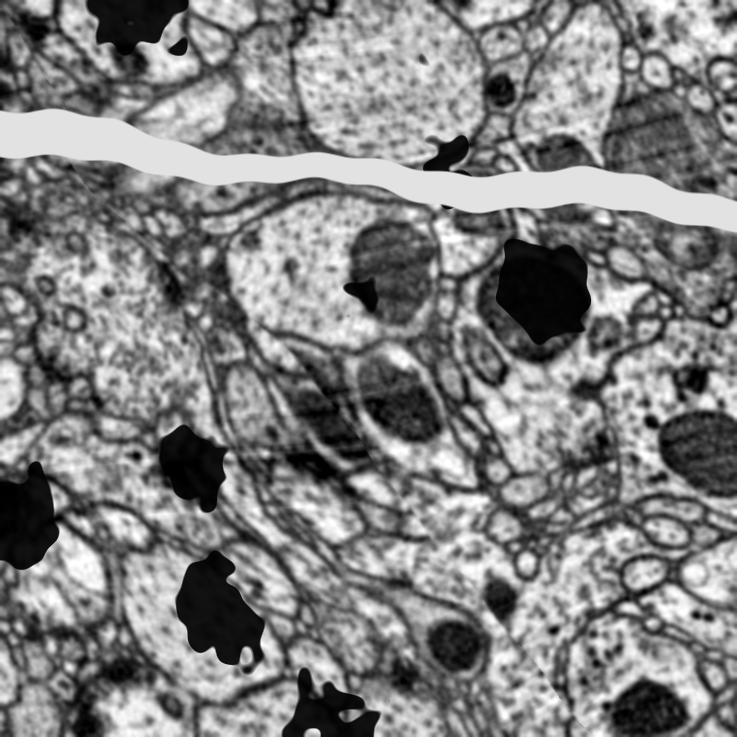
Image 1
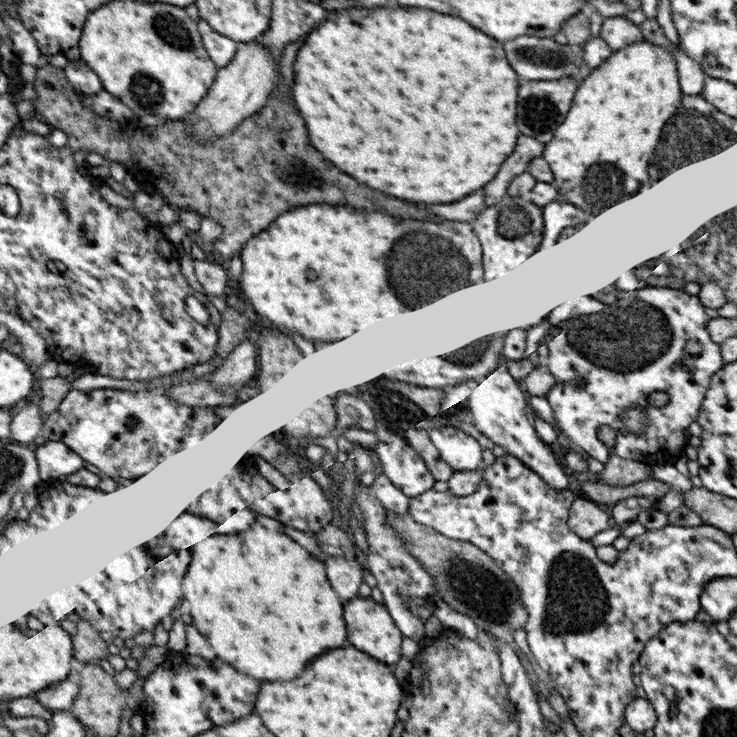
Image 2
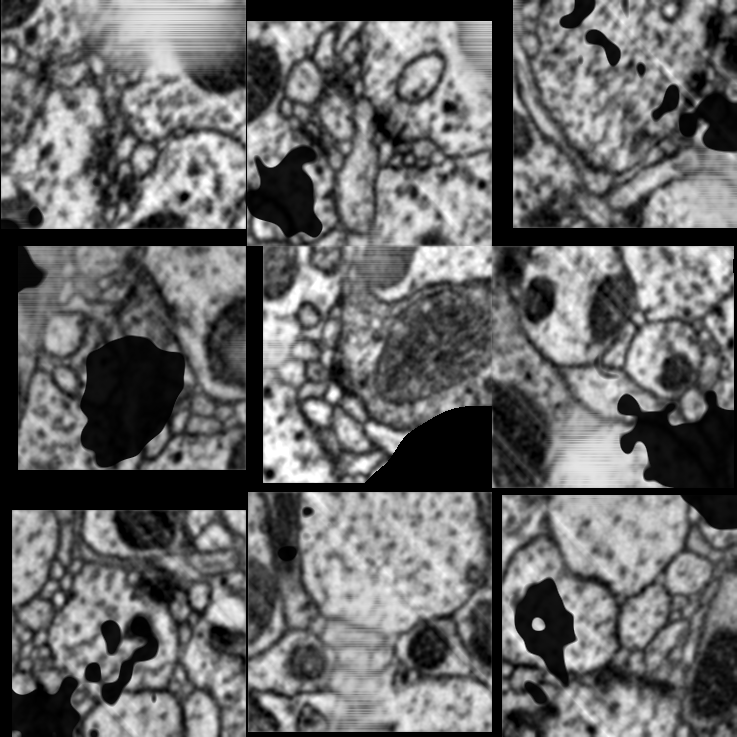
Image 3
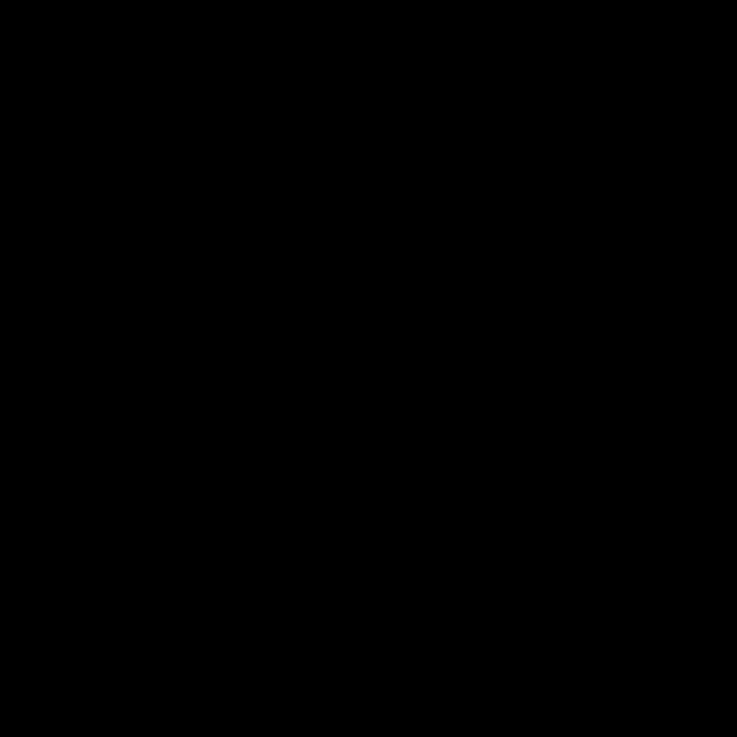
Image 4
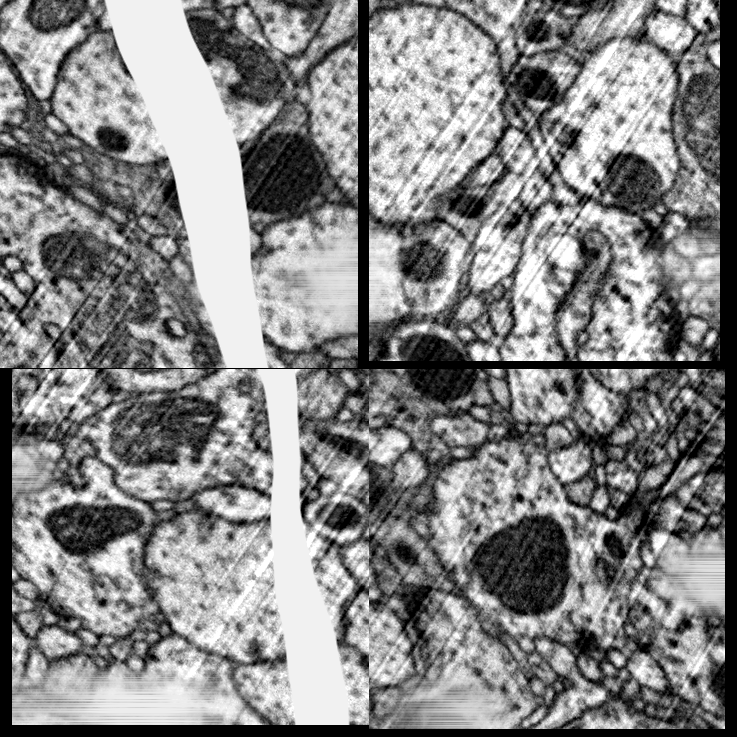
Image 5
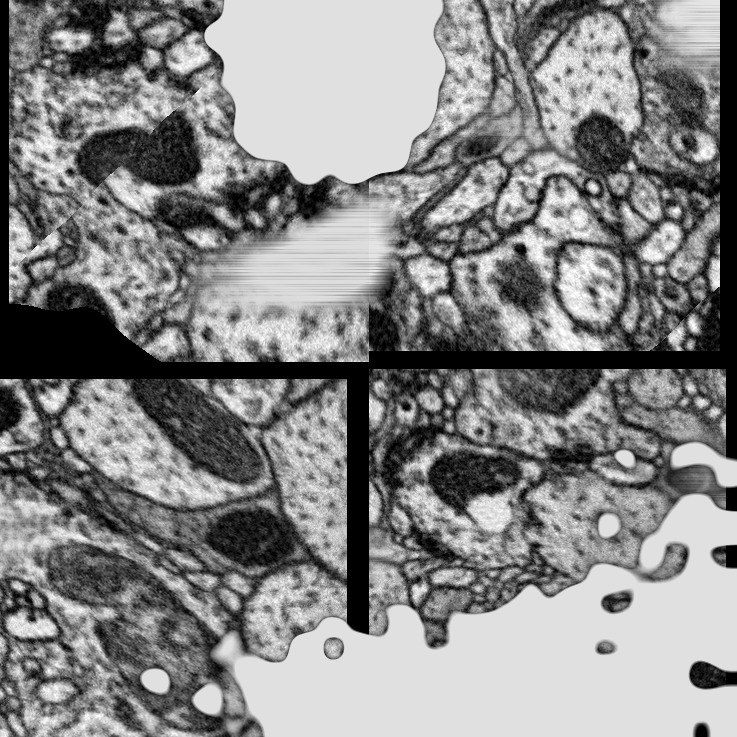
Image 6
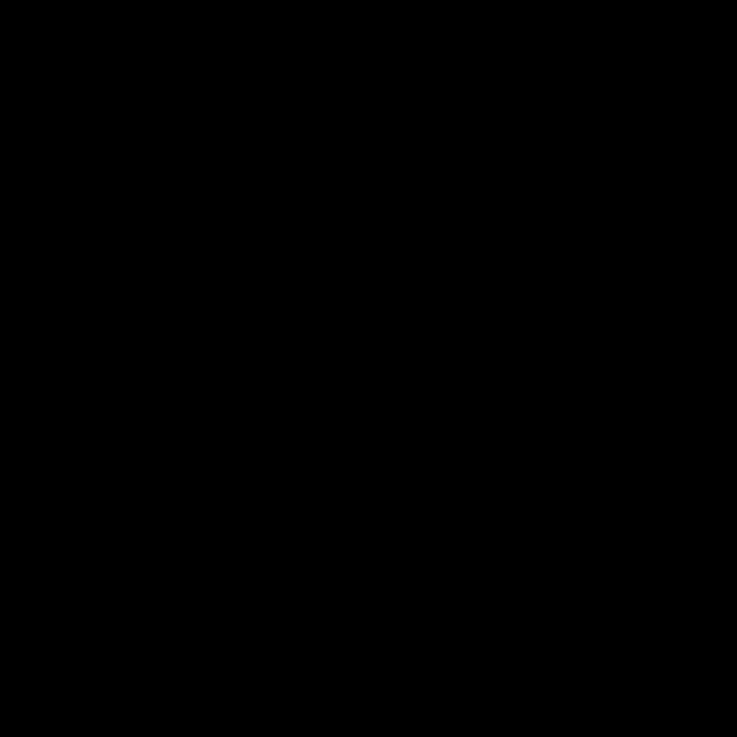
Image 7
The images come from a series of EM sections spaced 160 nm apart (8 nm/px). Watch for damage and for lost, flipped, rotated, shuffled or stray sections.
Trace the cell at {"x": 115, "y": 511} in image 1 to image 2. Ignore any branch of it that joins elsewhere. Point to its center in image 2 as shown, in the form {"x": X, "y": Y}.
{"x": 188, "y": 533}

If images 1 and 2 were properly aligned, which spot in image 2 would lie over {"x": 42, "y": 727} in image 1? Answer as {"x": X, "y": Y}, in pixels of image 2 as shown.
{"x": 99, "y": 704}

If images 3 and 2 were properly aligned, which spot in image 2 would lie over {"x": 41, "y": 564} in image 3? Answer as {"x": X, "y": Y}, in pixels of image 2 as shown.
{"x": 7, "y": 639}

